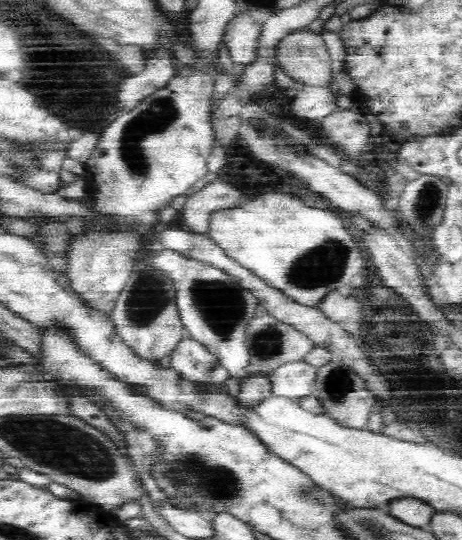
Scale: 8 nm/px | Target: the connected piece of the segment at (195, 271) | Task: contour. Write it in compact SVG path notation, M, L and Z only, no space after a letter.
M166 248L155 256L144 252L142 258L152 261L156 267L174 277L178 291L178 309L190 335L194 335L217 354L222 364L230 369L230 377L242 380L250 373L246 338L249 324L258 314L258 306L261 306L252 290L242 286L240 280L226 269L186 256L178 250Z

